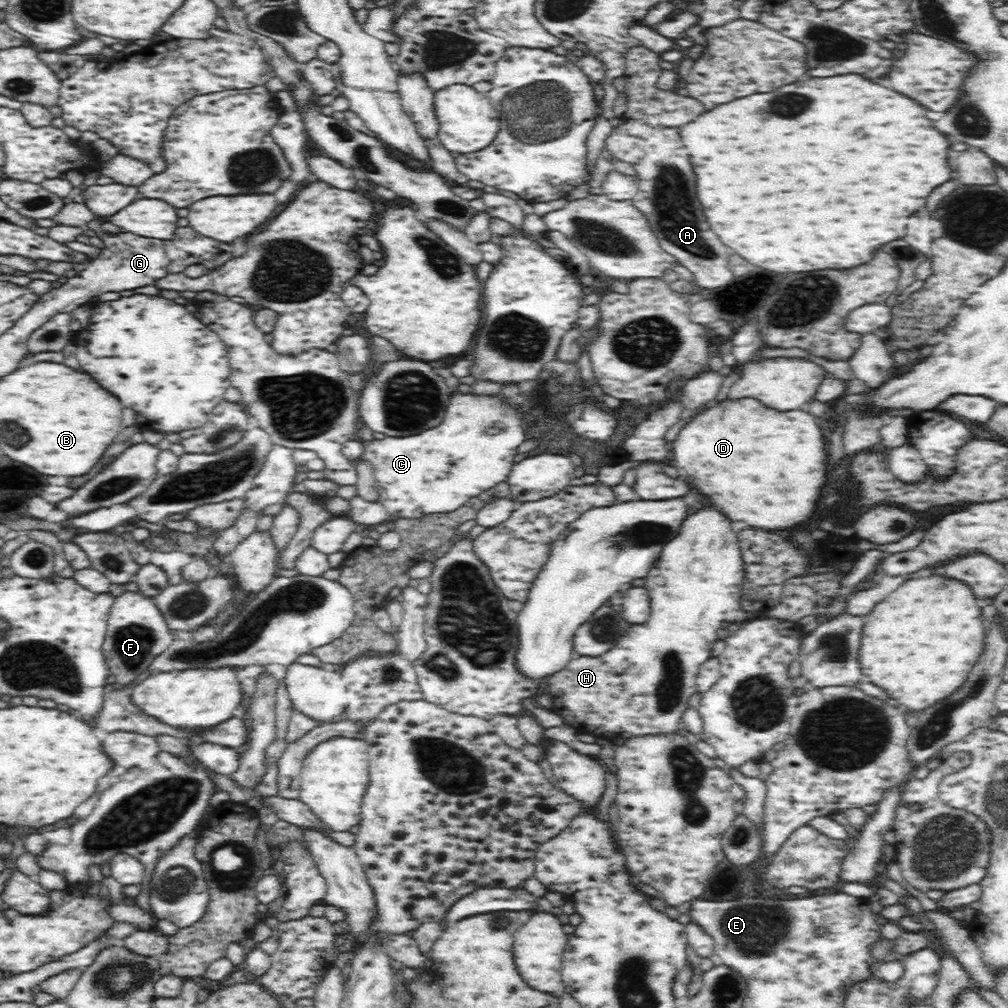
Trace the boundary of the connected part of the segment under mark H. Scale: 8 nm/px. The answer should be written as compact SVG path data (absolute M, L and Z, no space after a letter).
M702 506L698 508L696 512L688 514L686 518L682 519L680 524L680 530L678 536L672 538L670 542L666 542L660 550L660 556L658 560L654 562L654 566L649 568L646 578L644 580L643 588L647 591L647 598L649 598L649 617L644 624L636 624L636 626L630 626L626 630L626 634L620 635L620 640L614 643L614 646L608 651L602 654L602 656L574 656L570 662L566 665L566 668L551 674L544 678L542 683L542 691L550 696L551 706L553 712L564 716L567 724L576 728L582 728L582 730L588 730L588 733L598 732L593 734L594 737L600 738L600 736L620 736L619 740L623 740L626 736L645 735L646 733L669 733L681 730L681 718L686 709L688 709L688 696L692 696L696 692L696 686L694 684L672 684L672 682L684 682L690 678L690 682L694 680L700 668L701 664L704 664L706 660L712 658L712 646L714 642L718 640L718 636L722 636L718 630L724 626L724 624L736 624L736 622L744 623L744 620L748 621L748 611L742 608L741 592L745 578L744 561L742 558L742 551L740 548L740 542L738 542L738 534L732 530L732 522L718 510L714 510L712 506Z

